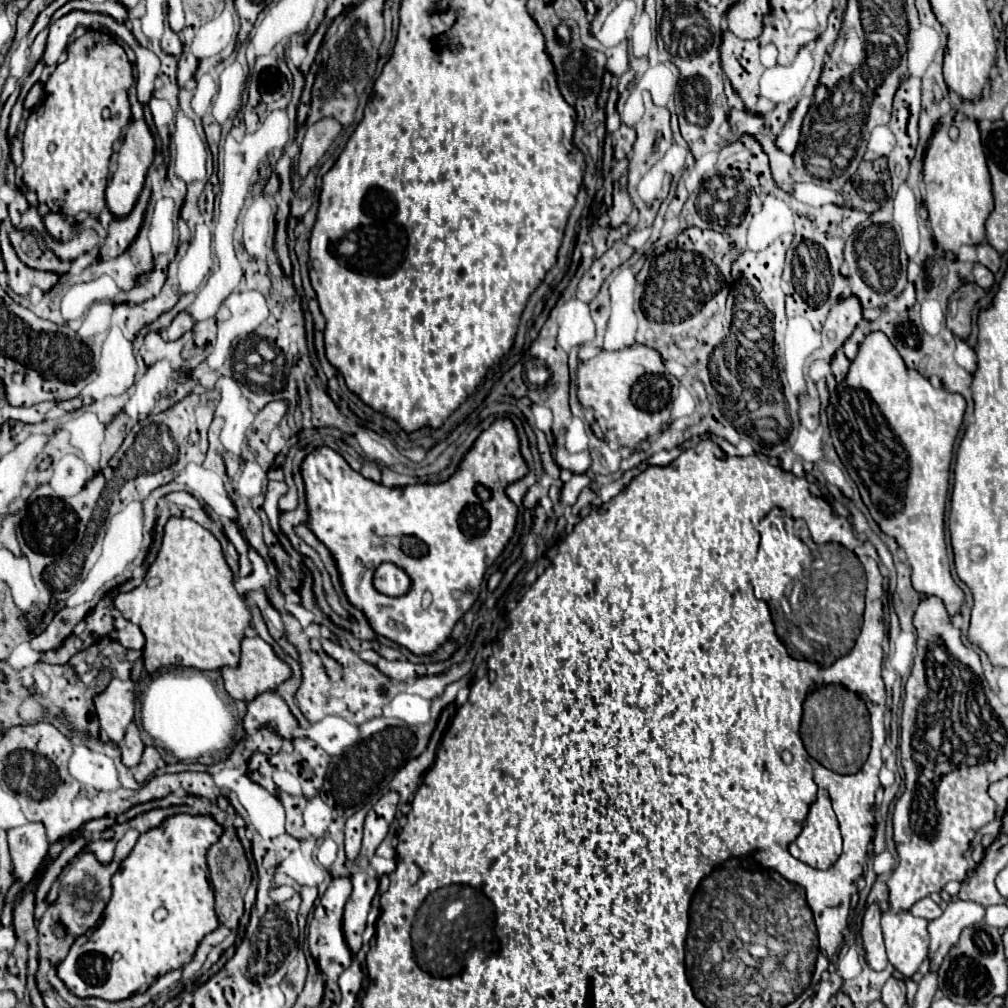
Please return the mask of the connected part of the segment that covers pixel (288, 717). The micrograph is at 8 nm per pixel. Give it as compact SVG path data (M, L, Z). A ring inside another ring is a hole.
M264 692L262 696L258 696L248 704L248 714L244 718L246 732L258 730L262 726L274 726L280 738L294 740L298 720L276 692Z

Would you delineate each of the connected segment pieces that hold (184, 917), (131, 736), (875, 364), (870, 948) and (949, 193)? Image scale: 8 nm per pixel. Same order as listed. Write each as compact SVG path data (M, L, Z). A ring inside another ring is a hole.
M176 814L164 820L162 826L144 832L130 856L120 864L120 870L112 876L112 898L104 910L100 924L94 932L76 938L68 956L56 966L58 978L78 998L102 998L102 1000L126 1000L138 992L146 992L154 980L170 970L178 970L194 958L200 940L218 928L214 912L214 890L208 878L206 852L222 836L222 826L210 816L188 816ZM164 906L168 918L162 922L154 920L154 910Z
M132 722L126 730L126 736L124 736L124 742L122 742L122 762L128 766L128 768L134 768L140 764L140 758L142 758L142 752L144 752L144 742L140 738L140 730L136 728L136 724Z
M872 332L866 336L858 350L858 356L850 364L846 380L834 390L828 404L828 424L834 448L850 478L856 482L870 516L880 526L880 530L892 536L896 544L906 552L906 562L912 568L910 580L914 590L918 594L938 596L944 602L950 618L964 606L964 592L950 574L944 533L950 460L954 438L962 426L964 410L966 400L960 394L952 394L944 388L936 390L916 370L908 370L896 348L882 332Z
M870 904L864 914L864 920L862 920L862 940L864 940L866 960L868 960L870 968L874 968L874 970L884 970L888 964L882 928L880 928L880 916L882 916L880 906Z
M958 122L960 136L956 142L948 138L948 128L942 124L930 140L930 148L924 160L924 184L926 184L926 210L936 244L948 252L958 254L960 246L978 246L986 242L986 218L994 210L992 184L986 166L984 147L976 122Z

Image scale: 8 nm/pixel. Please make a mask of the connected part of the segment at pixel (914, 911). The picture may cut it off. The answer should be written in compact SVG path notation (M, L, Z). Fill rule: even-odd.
M922 898L918 900L912 908L910 908L910 914L912 916L920 916L920 918L926 918L926 920L934 920L942 914L940 906L932 900L932 898Z

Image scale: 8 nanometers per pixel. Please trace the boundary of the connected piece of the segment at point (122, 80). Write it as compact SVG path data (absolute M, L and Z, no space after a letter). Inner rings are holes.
M86 32L82 38L78 38L74 44L68 46L68 58L56 66L54 74L48 78L48 82L44 84L44 98L42 104L38 108L34 108L34 112L30 114L30 118L26 120L26 130L24 130L24 162L22 162L22 170L24 170L24 184L28 186L28 190L36 192L38 202L46 204L50 208L50 212L60 212L64 216L76 216L78 212L88 212L98 216L104 208L106 208L106 200L104 200L104 190L106 190L106 182L108 182L108 166L110 166L110 158L112 158L112 148L114 142L120 138L122 128L126 124L130 124L130 102L128 102L128 88L134 84L134 76L132 76L132 66L126 58L126 52L122 46L118 46L108 34L102 32ZM108 108L110 110L110 118L102 120L102 110Z

